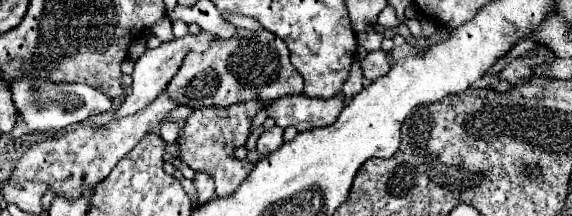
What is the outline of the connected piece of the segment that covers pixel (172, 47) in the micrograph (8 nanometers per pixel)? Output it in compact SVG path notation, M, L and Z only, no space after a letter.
M200 32L196 36L194 34L186 34L184 38L176 38L172 42L164 42L164 44L160 44L154 50L146 50L136 60L136 64L134 64L134 72L132 72L132 78L134 78L134 82L132 82L132 94L128 94L126 100L120 104L120 108L114 112L114 118L118 120L118 118L124 118L124 116L130 116L130 114L136 114L136 112L144 110L168 86L168 82L172 80L172 76L178 72L184 56L188 52L204 52L208 48L208 42L212 38L214 36L208 34L208 32Z

